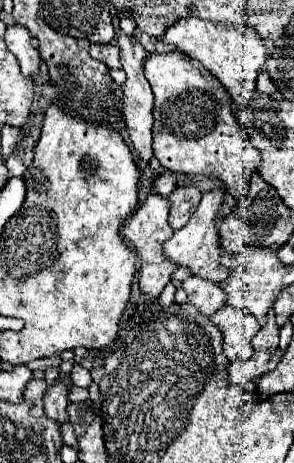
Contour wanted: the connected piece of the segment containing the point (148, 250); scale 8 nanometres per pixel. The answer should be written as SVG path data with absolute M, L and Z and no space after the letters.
M153 193L145 199L145 203L133 213L133 217L123 227L125 239L131 241L131 245L137 251L137 257L139 257L139 289L153 299L157 299L161 295L163 287L169 283L173 271L177 269L177 265L173 265L163 255L163 241L173 235L173 229L169 227L167 217L169 217L169 201L165 197Z

